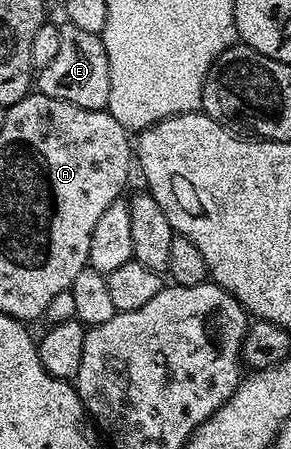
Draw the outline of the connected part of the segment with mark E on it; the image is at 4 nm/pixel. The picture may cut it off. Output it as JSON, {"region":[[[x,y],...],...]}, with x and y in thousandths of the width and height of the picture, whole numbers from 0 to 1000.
{"region":[[[216,51],[192,131],[127,163],[124,196],[141,212],[206,227],[247,227],[247,236],[275,236],[289,245],[361,243],[378,207],[378,158],[347,78],[302,76],[302,67],[275,67],[275,58]]]}

